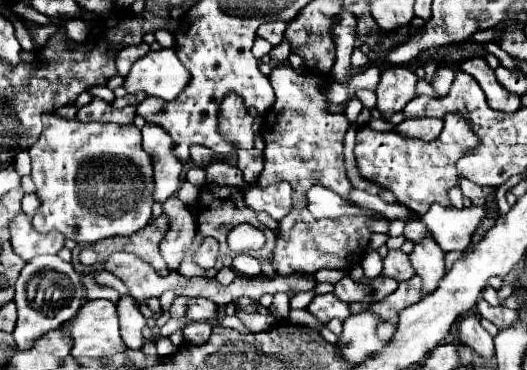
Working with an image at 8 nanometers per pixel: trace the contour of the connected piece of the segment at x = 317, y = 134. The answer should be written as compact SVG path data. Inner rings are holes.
M281 63L271 71L269 79L277 101L273 109L267 111L259 131L265 141L265 169L257 185L287 181L299 195L305 195L311 185L323 185L347 197L353 189L343 167L343 137L349 129L349 121L345 115L327 113L325 77L313 73L297 73L287 63Z

